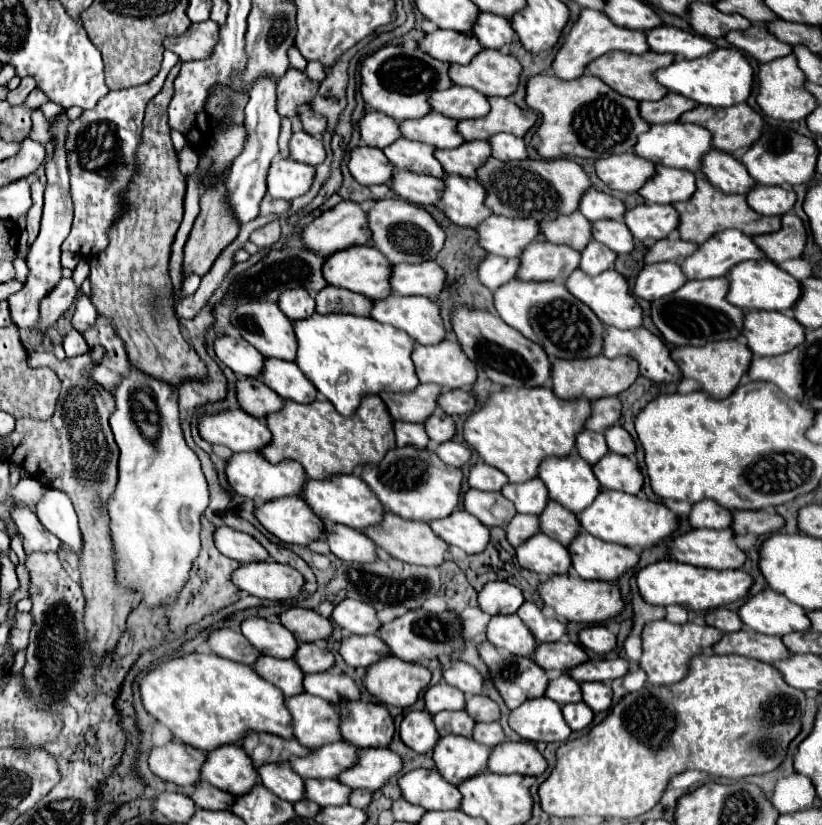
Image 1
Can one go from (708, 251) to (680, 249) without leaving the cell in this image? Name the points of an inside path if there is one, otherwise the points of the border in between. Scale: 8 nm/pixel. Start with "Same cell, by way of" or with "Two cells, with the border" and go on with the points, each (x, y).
Two cells, with the border (680, 263), (680, 261), (683, 261), (683, 258), (686, 258), (687, 256), (690, 256), (693, 252), (695, 252), (695, 250), (698, 248), (698, 245)

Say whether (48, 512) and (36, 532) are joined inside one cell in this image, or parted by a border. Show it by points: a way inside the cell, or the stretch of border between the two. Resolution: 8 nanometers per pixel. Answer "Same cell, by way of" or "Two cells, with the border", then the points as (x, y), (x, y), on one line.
Two cells, with the border (34, 509), (41, 524), (55, 534), (62, 543)

